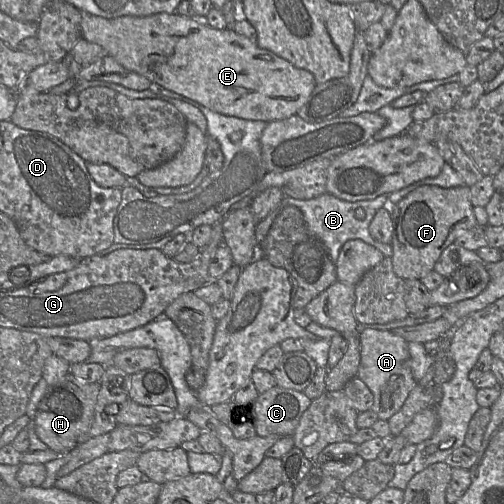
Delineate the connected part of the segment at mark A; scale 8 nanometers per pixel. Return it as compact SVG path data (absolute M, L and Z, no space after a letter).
M359 327L360 364L357 378L362 380L373 394L372 410L379 419L388 421L403 406L417 381L409 367L408 342L391 330Z

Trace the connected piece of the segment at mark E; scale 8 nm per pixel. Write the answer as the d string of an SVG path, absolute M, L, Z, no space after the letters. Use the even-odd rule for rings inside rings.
M81 12L80 28L85 40L101 46L107 55L125 69L226 116L265 122L283 120L297 115L316 86L312 73L260 48L257 43L237 34L233 29L214 29L202 19L181 16L176 12L113 19Z

